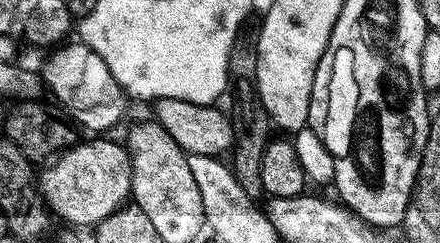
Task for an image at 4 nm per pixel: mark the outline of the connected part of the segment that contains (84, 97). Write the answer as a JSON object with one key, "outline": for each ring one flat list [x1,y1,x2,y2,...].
{"outline":[[81,41,74,42,65,43,49,53,51,55,42,68,44,82,56,102,63,109,68,108,66,110,74,120,76,118,86,129,94,131,94,134,108,132,106,130,114,127,124,114,127,102,125,91,95,50]]}

